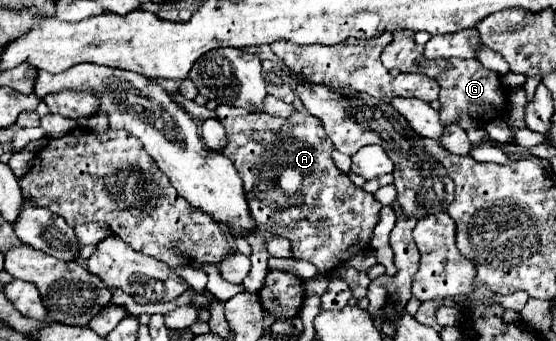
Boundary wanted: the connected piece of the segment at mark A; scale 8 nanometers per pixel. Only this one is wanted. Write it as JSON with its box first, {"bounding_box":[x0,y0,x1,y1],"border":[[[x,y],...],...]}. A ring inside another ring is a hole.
{"bounding_box":[215,105,381,293],"border":[[[219,105],[215,113],[227,131],[227,145],[221,149],[221,153],[233,161],[239,177],[243,179],[245,197],[249,201],[249,213],[253,221],[257,221],[257,233],[249,233],[247,237],[247,243],[253,249],[249,255],[251,271],[243,279],[243,285],[247,291],[257,293],[267,275],[269,253],[265,249],[265,237],[259,237],[259,233],[263,231],[267,233],[271,231],[281,237],[287,237],[291,241],[293,257],[313,263],[319,269],[319,273],[327,273],[335,269],[337,265],[351,259],[355,253],[369,247],[371,233],[379,221],[381,203],[371,193],[353,185],[353,181],[337,169],[331,157],[333,141],[327,137],[321,121],[301,111],[295,111],[291,117],[283,119],[283,117],[267,115],[265,111],[243,113],[243,109],[231,107],[231,105]],[[319,219],[325,219],[325,223],[319,225],[317,223]]]}

